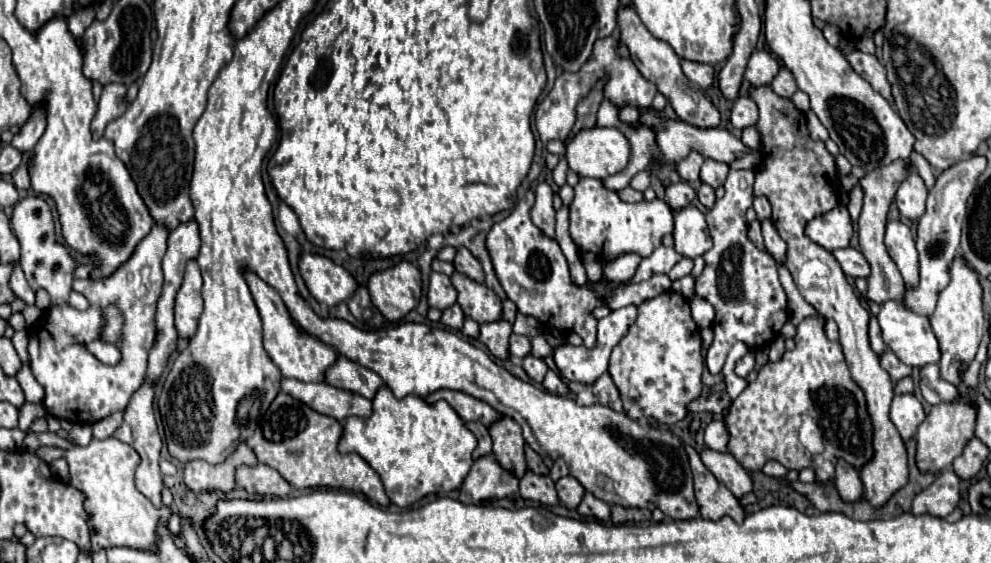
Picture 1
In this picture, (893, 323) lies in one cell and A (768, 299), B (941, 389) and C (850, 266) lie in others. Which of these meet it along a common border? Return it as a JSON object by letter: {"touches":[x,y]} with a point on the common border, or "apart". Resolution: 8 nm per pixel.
{"A":"apart","B":{"touches":[929,363]},"C":"apart"}

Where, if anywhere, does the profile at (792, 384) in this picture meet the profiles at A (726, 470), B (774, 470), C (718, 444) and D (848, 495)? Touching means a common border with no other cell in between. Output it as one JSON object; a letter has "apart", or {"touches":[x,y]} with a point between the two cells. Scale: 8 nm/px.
{"A":{"touches":[737,462]},"B":{"touches":[777,461]},"C":{"touches":[728,433]},"D":{"touches":[843,462]}}

